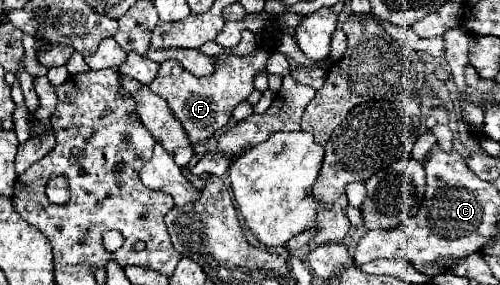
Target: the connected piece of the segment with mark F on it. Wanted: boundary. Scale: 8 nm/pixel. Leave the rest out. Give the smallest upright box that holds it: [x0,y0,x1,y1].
[149,34,273,144]

